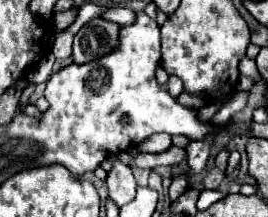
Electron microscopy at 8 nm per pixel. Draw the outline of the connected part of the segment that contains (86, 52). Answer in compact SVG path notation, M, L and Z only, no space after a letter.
M96 17L82 25L82 29L74 37L74 63L94 61L118 49L118 33L120 25L110 23L102 17Z

